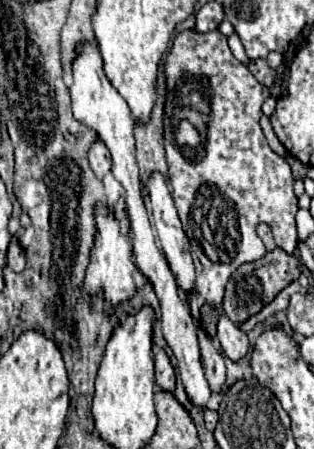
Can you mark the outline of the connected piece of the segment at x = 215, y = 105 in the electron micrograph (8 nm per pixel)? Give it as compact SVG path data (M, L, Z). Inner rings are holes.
M184 31L184 33L180 33L176 39L174 39L174 43L172 43L172 51L170 51L170 55L166 57L166 65L164 65L164 71L166 71L166 107L164 107L164 145L166 145L166 159L168 159L168 169L170 169L170 183L172 183L172 197L174 197L174 203L176 203L176 209L178 209L178 215L180 215L180 221L182 221L182 227L184 227L184 233L186 233L186 237L190 239L190 253L192 253L192 259L194 259L194 267L196 267L196 291L198 291L198 295L208 303L208 305L222 305L222 297L224 297L224 289L226 289L226 283L228 283L228 279L230 279L230 275L232 275L232 271L236 271L240 265L244 265L244 263L252 263L252 261L258 261L258 259L262 259L264 255L266 255L266 247L264 247L264 243L262 243L262 239L258 237L258 233L256 233L256 227L260 225L260 223L270 223L272 225L272 221L278 221L278 227L280 227L280 249L284 249L288 255L292 255L294 253L294 249L296 249L296 243L298 243L298 237L296 237L296 221L294 221L294 215L296 215L296 211L298 211L298 199L296 199L296 195L294 195L294 191L292 191L292 185L294 185L294 177L292 177L292 173L290 173L290 165L286 163L286 159L282 159L282 157L278 157L272 149L270 149L270 145L268 145L268 141L266 141L266 137L264 137L264 133L262 133L262 129L260 129L260 125L258 125L258 121L260 121L260 117L262 117L262 103L264 103L264 99L270 95L270 91L268 91L268 87L266 85L262 85L262 83L258 83L256 79L254 79L254 75L248 71L248 67L246 65L242 65L234 55L232 55L232 51L230 51L230 47L228 47L228 43L226 43L226 37L220 33L220 31L210 31L210 33L204 33L204 35L196 35L196 31Z

